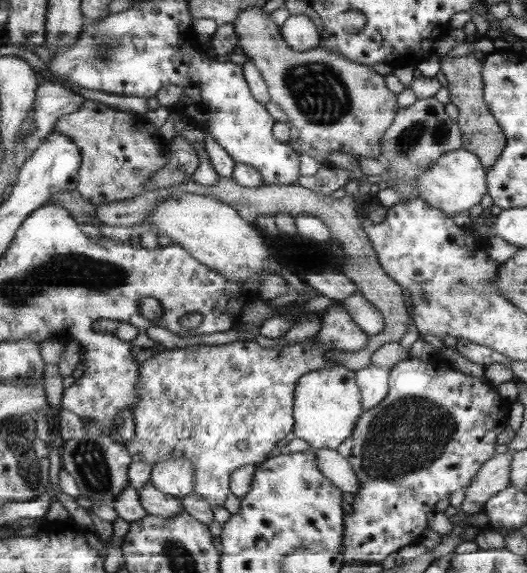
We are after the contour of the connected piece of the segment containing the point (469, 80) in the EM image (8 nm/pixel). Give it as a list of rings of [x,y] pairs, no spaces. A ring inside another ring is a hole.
[[[444,55],[439,58],[439,70],[446,79],[448,99],[450,104],[458,109],[458,126],[461,128],[462,149],[474,153],[485,170],[494,167],[502,150],[505,148],[505,134],[501,126],[494,121],[493,114],[489,112],[489,106],[484,100],[484,86],[481,81],[481,60],[472,55],[461,57],[448,57]]]

